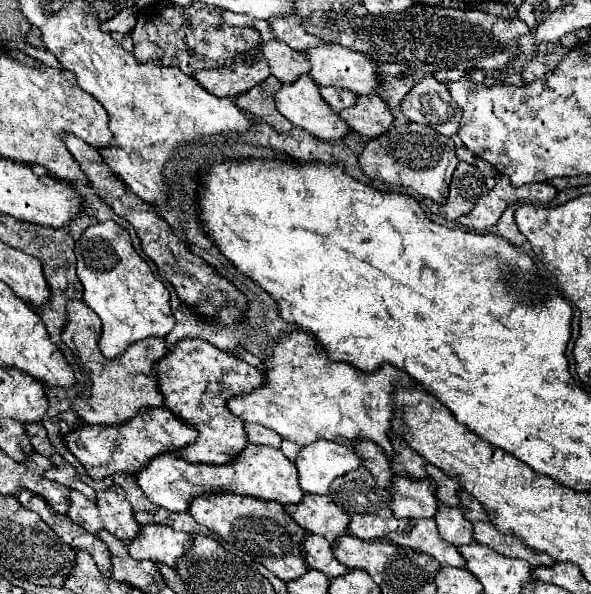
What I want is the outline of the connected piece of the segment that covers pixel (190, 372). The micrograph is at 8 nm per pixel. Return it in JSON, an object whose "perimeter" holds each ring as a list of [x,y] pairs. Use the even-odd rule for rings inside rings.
{"perimeter":[[[182,339],[162,357],[162,361],[154,363],[154,375],[158,377],[158,389],[164,395],[164,407],[198,431],[194,443],[176,451],[178,457],[192,463],[224,465],[248,445],[244,423],[228,411],[226,401],[240,391],[252,391],[264,383],[264,375],[256,367],[202,339]]]}

